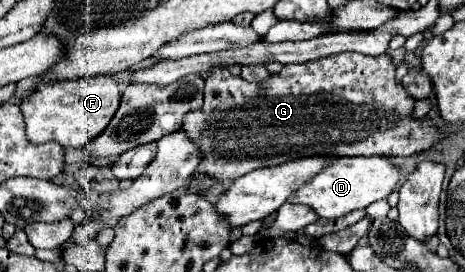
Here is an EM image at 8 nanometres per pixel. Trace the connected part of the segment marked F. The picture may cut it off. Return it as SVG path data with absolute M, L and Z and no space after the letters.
M86 76L76 80L38 82L36 88L22 100L20 108L26 122L28 140L34 144L56 140L62 146L82 148L98 136L112 120L120 104L120 88L112 76Z

